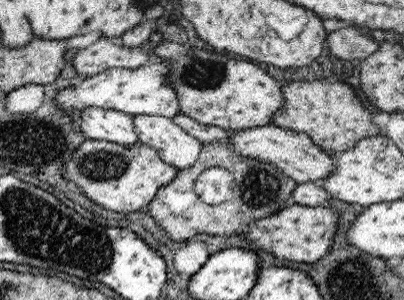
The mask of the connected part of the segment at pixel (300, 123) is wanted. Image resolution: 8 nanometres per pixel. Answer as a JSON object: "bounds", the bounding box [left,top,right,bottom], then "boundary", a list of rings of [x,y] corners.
{"bounds":[272,79,379,152],"boundary":[[[330,79],[288,82],[287,85],[282,85],[282,91],[284,104],[278,111],[274,111],[272,123],[310,136],[316,146],[327,152],[346,151],[354,145],[354,141],[366,135],[379,135],[378,129],[372,125],[374,115],[364,107],[350,85]]]}

